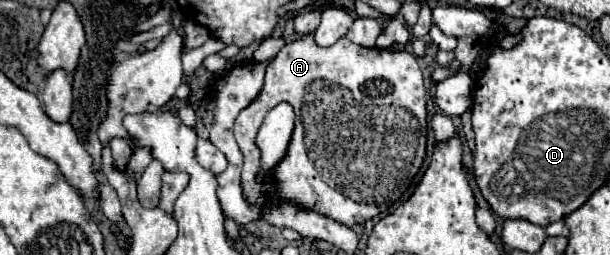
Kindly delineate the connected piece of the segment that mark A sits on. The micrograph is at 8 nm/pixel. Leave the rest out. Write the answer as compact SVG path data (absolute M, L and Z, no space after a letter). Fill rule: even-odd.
M304 34L300 40L294 40L294 42L288 42L272 60L270 64L266 66L266 78L264 78L264 86L260 90L260 94L256 96L256 100L244 108L236 122L234 122L234 138L244 154L244 168L242 168L242 190L244 190L244 198L248 204L254 204L254 206L268 206L270 202L292 202L304 210L314 210L318 214L324 214L340 224L346 224L346 226L354 226L354 224L364 224L366 220L372 220L376 216L380 216L382 212L386 212L400 196L402 192L406 190L408 184L412 184L414 176L418 174L420 166L422 166L422 160L424 160L424 154L426 154L426 90L424 90L424 82L422 82L422 72L418 68L418 62L412 54L408 54L406 50L404 52L390 52L390 50L384 50L384 48L362 48L354 42L350 42L348 38L340 38L334 46L328 46L328 48L322 48L316 44L314 36L312 34ZM278 102L288 102L294 112L296 112L296 126L294 126L294 132L292 132L292 138L290 138L290 144L288 144L288 150L286 150L286 158L282 158L276 166L274 166L274 172L272 172L272 178L270 180L258 180L258 172L260 172L260 148L256 146L256 134L258 134L258 128L262 126L262 120L266 118L266 114L278 104ZM368 148L380 148L380 156L372 156L372 152L368 152ZM346 156L350 156L350 160L354 158L360 158L360 160L368 160L368 166L374 166L380 176L362 176L362 170L356 170L352 172L352 168L348 166L348 160Z

